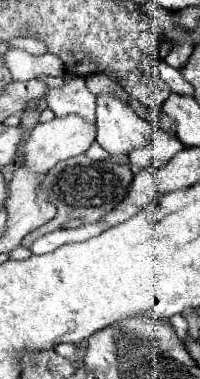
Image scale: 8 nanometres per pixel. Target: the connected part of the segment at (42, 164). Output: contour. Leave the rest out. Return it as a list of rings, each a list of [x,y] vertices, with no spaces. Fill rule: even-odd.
[[[69,115],[69,117],[63,117],[63,119],[55,117],[49,123],[37,123],[37,127],[31,131],[25,145],[21,147],[21,167],[29,169],[35,175],[47,173],[59,161],[85,153],[93,141],[95,141],[95,125],[83,121],[77,115]]]

